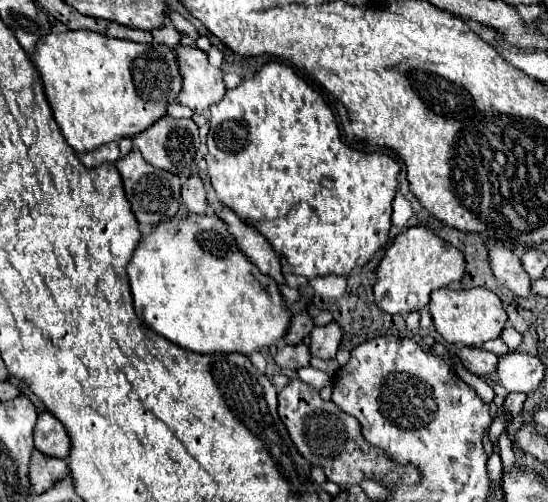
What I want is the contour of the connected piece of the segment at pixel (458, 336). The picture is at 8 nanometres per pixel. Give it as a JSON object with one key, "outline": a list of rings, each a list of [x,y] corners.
{"outline":[[[444,287],[440,291],[432,291],[430,313],[436,331],[442,335],[442,339],[456,347],[482,347],[484,341],[500,337],[504,323],[508,319],[498,295],[480,287],[460,289],[460,291],[452,291]]]}

